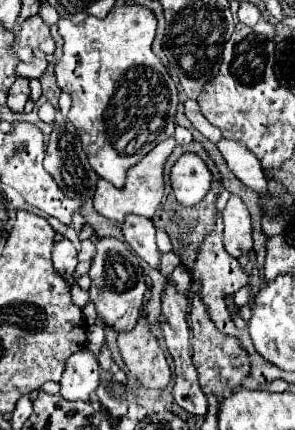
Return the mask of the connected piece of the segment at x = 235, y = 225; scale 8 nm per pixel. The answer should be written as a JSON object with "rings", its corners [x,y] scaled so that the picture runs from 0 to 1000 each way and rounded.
{"rings":[[[783,451],[756,488],[756,521],[763,521],[763,535],[756,535],[763,581],[797,600],[810,600],[817,591],[837,591],[858,577],[851,512],[824,465],[797,451]]]}

